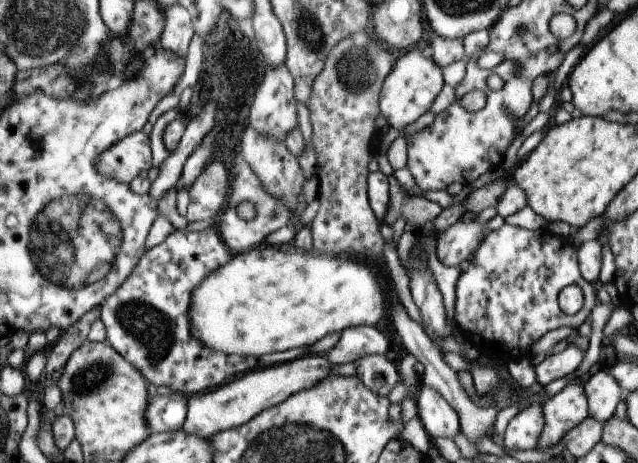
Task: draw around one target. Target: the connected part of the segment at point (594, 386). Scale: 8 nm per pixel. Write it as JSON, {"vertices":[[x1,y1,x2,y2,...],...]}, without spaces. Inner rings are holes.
{"vertices":[[605,366,597,367,590,372,589,379,583,385,586,397,588,418,592,421,607,421,620,402,620,387]]}

